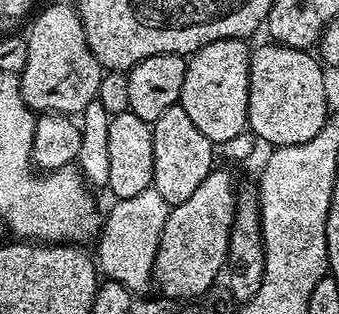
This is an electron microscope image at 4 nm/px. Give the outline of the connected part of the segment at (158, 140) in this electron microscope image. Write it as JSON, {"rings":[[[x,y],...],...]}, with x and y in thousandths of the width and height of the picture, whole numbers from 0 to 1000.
{"rings":[[[528,334],[490,347],[490,360],[466,373],[466,385],[448,395],[448,433],[454,436],[448,592],[466,615],[478,615],[478,640],[501,653],[549,640],[631,538],[628,455],[584,414],[584,398],[572,398],[572,385],[560,385],[560,373],[549,373],[549,347],[537,347]]]}

